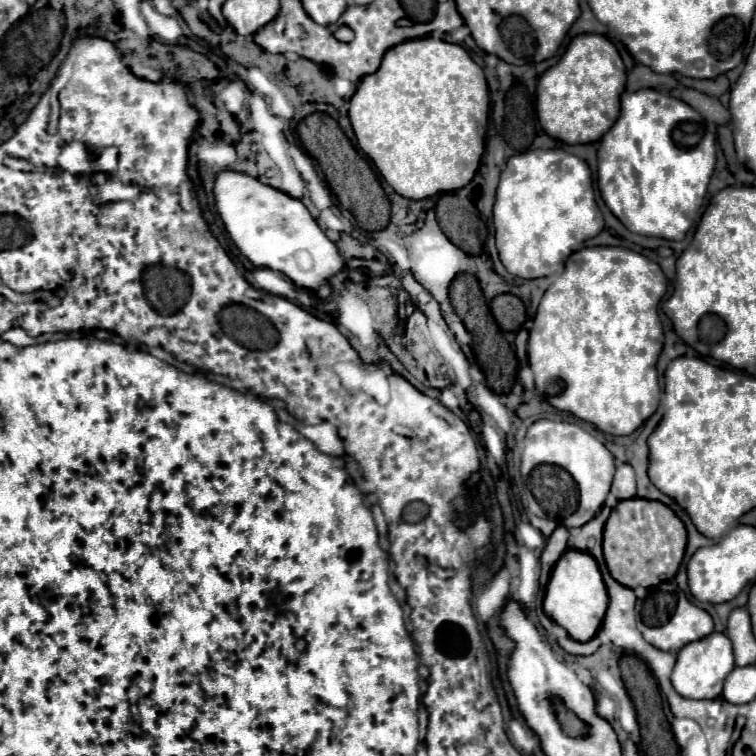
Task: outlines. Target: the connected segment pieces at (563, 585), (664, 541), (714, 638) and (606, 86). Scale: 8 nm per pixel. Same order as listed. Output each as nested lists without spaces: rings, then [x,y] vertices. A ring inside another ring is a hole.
[[[565,551],[565,555],[561,555],[561,559],[551,571],[551,579],[543,601],[545,615],[549,615],[557,625],[561,625],[571,639],[585,643],[597,635],[607,611],[607,603],[607,589],[595,559],[583,551]]]
[[[627,499],[611,511],[603,531],[603,553],[609,573],[621,585],[655,587],[661,581],[671,581],[683,561],[687,531],[681,519],[663,503],[649,499]]]
[[[711,633],[697,643],[685,645],[677,653],[677,663],[671,673],[671,683],[675,691],[685,699],[717,699],[723,689],[723,681],[733,671],[733,647],[725,633]]]
[[[577,35],[557,65],[547,69],[537,83],[537,117],[543,131],[567,145],[597,143],[619,115],[619,95],[625,91],[625,65],[615,45],[603,35]]]

